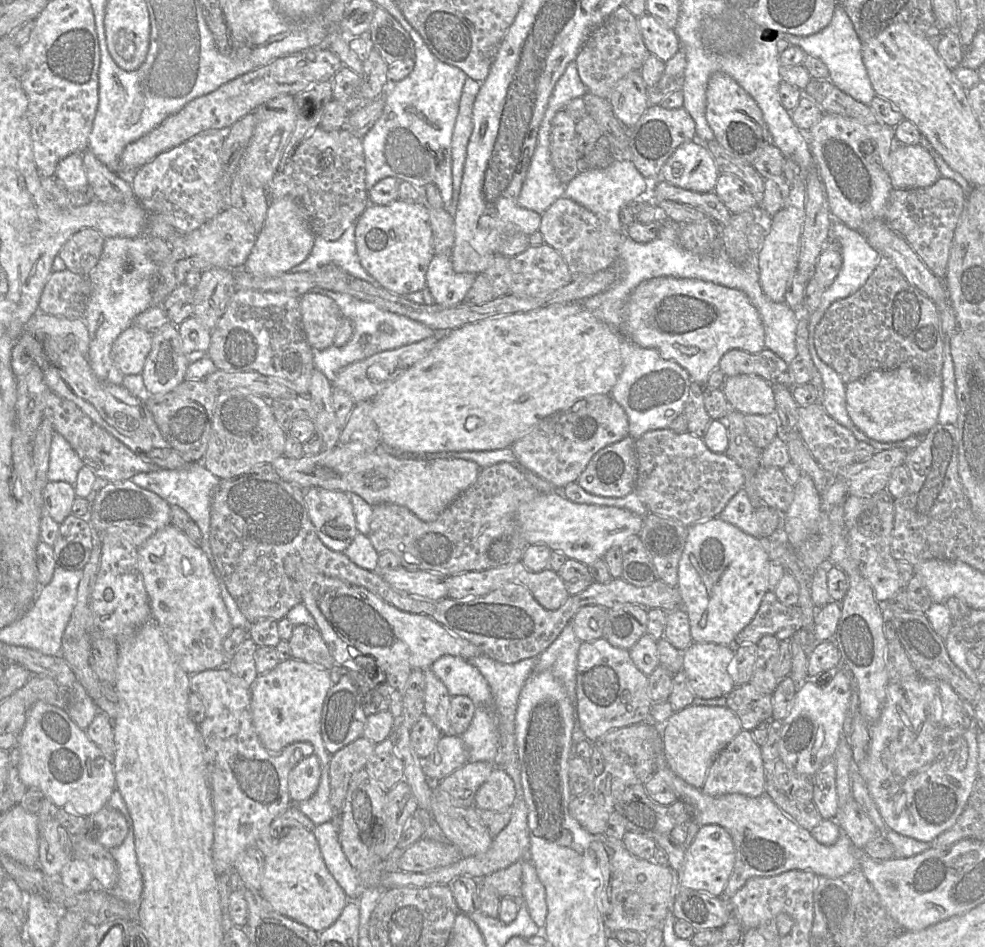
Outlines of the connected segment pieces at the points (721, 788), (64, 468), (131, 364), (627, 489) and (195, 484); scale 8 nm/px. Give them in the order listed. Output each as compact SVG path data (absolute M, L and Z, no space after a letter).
M743 730L716 756L712 762L702 791L717 797L725 794L739 793L749 797L765 794L765 767L761 746L753 739L751 731Z
M54 432L47 472L48 481L63 481L74 486L83 465L83 461L69 442L61 434Z
M131 325L112 345L110 354L114 365L124 376L141 374L151 343L151 332Z
M627 436L599 450L577 483L596 496L624 497L634 491L637 471L635 439Z
M191 462L179 469L159 469L154 472L138 473L130 478L130 480L137 486L157 494L170 505L179 506L187 512L202 533L200 547L207 555L215 570L216 562L211 551L209 540L210 510L213 493L220 478L208 471L201 462Z

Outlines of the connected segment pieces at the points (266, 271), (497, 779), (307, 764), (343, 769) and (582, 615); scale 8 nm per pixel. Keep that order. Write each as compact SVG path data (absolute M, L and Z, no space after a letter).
M291 197L274 200L268 206L263 228L242 270L258 277L277 277L302 263L310 254L315 240L307 214L299 202Z
M495 767L479 787L474 798L477 809L498 811L510 808L517 800L515 784L501 767Z
M312 754L300 760L290 771L289 795L293 803L309 799L317 791L321 777L319 758Z
M361 736L331 756L329 783L333 819L330 821L335 821L338 826L350 780L354 773L365 768L375 745L371 740Z
M584 606L572 618L575 635L581 642L603 637L603 628L608 616L608 608L603 606Z

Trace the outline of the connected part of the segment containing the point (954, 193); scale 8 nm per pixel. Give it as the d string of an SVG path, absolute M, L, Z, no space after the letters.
M941 177L926 188L893 189L890 193L883 220L901 235L926 267L941 280L945 280L950 246L967 195L953 180Z

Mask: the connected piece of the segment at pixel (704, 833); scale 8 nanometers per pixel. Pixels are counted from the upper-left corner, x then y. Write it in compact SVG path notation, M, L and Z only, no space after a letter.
M702 825L693 842L686 848L684 862L676 876L676 894L679 888L703 891L721 897L735 863L735 847L729 832L720 825Z

